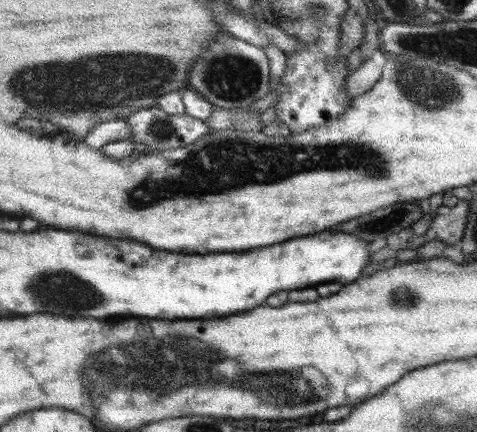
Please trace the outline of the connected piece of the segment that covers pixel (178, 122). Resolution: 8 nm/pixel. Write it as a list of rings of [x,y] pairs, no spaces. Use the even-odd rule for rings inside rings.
[[[159,106],[140,109],[126,118],[132,129],[130,141],[145,144],[147,152],[186,148],[210,132],[205,121],[186,113],[171,115]]]

